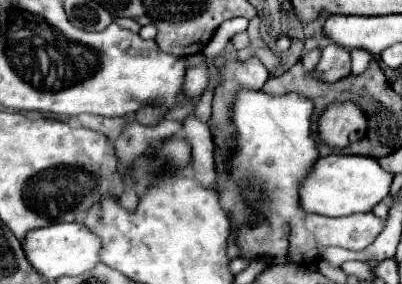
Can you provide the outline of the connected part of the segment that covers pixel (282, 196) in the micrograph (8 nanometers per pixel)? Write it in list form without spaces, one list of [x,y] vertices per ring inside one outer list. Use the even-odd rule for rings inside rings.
[[[262,90],[238,92],[232,110],[232,118],[238,128],[238,152],[230,162],[232,178],[240,180],[244,176],[254,176],[254,180],[264,186],[268,196],[266,204],[262,206],[266,220],[258,228],[242,228],[238,234],[238,244],[244,258],[264,260],[268,264],[316,264],[320,260],[322,246],[364,250],[386,226],[386,218],[382,220],[374,214],[328,218],[306,214],[298,208],[298,180],[302,180],[308,174],[308,168],[312,168],[314,160],[318,160],[316,142],[308,132],[308,118],[312,116],[312,110],[312,102],[298,94],[272,96]]]

